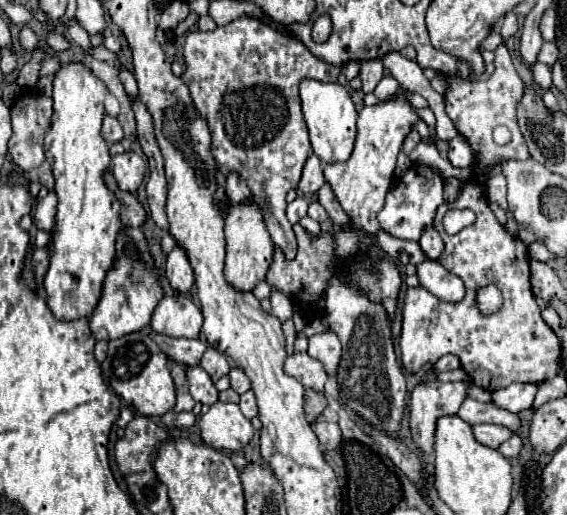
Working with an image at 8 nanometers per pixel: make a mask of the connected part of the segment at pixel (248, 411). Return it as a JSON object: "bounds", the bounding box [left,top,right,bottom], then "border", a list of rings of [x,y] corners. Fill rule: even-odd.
{"bounds":[239,392,257,418],"border":[[[245,392],[245,394],[241,394],[239,408],[241,408],[243,416],[247,416],[247,418],[253,418],[253,416],[257,416],[257,402],[255,402],[255,396],[253,396],[251,392]]]}

